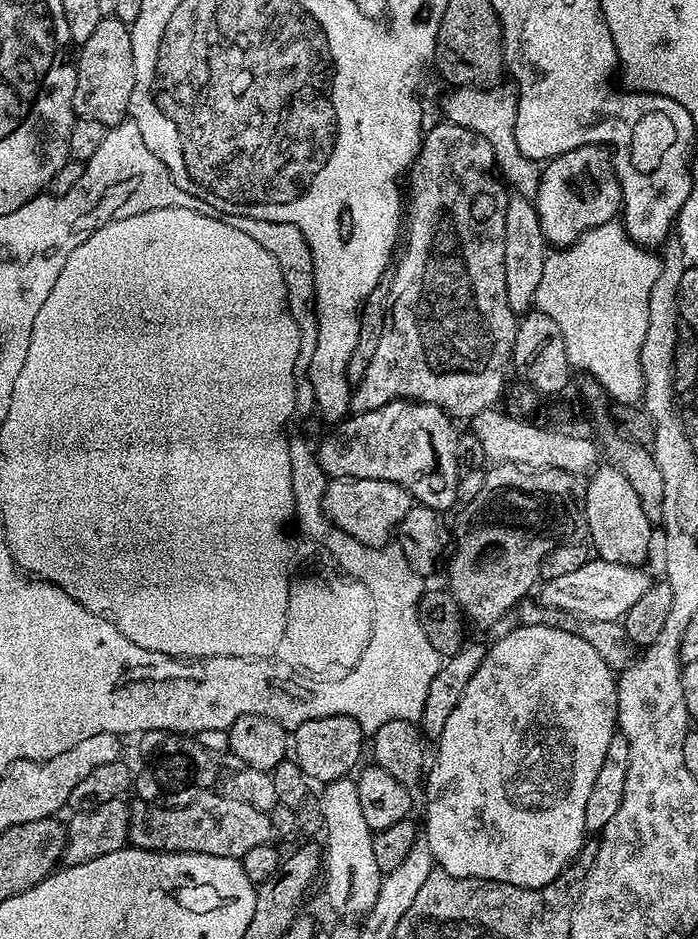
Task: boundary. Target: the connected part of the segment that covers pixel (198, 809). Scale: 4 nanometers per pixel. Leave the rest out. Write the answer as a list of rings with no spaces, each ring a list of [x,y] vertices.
[[[200,790],[186,806],[163,808],[133,799],[128,804],[129,832],[127,843],[147,852],[190,852],[194,856],[221,856],[239,860],[254,846],[271,844],[274,835],[269,813],[238,802],[238,798],[220,796],[211,790]]]

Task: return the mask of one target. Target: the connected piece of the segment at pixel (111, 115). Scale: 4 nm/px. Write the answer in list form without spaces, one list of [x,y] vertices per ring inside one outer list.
[[[113,15],[105,16],[98,22],[94,34],[86,38],[79,52],[74,60],[76,85],[72,99],[73,113],[81,120],[102,122],[108,129],[129,119],[130,98],[136,81],[131,27]]]

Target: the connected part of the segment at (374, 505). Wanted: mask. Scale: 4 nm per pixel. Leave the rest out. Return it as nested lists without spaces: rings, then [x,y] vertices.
[[[346,478],[345,480],[329,479],[328,489],[324,492],[324,512],[350,538],[366,546],[378,546],[393,539],[396,527],[406,518],[413,506],[412,495],[402,486],[385,480],[363,480]]]

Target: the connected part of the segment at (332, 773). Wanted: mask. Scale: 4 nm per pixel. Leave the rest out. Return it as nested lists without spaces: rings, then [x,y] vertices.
[[[349,716],[314,718],[302,722],[302,726],[291,733],[290,752],[296,765],[308,775],[309,781],[316,783],[317,780],[317,785],[323,786],[351,777],[357,771],[361,763],[360,755],[366,752],[366,734],[362,726]]]

